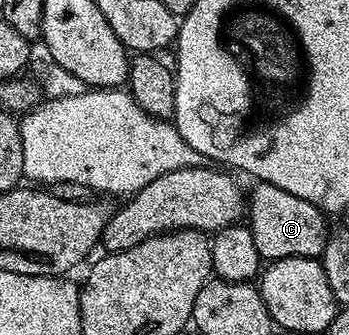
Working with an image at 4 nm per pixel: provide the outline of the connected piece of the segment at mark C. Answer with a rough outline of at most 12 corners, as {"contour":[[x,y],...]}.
{"contour":[[273,183],[245,217],[260,258],[322,258],[323,210]]}

